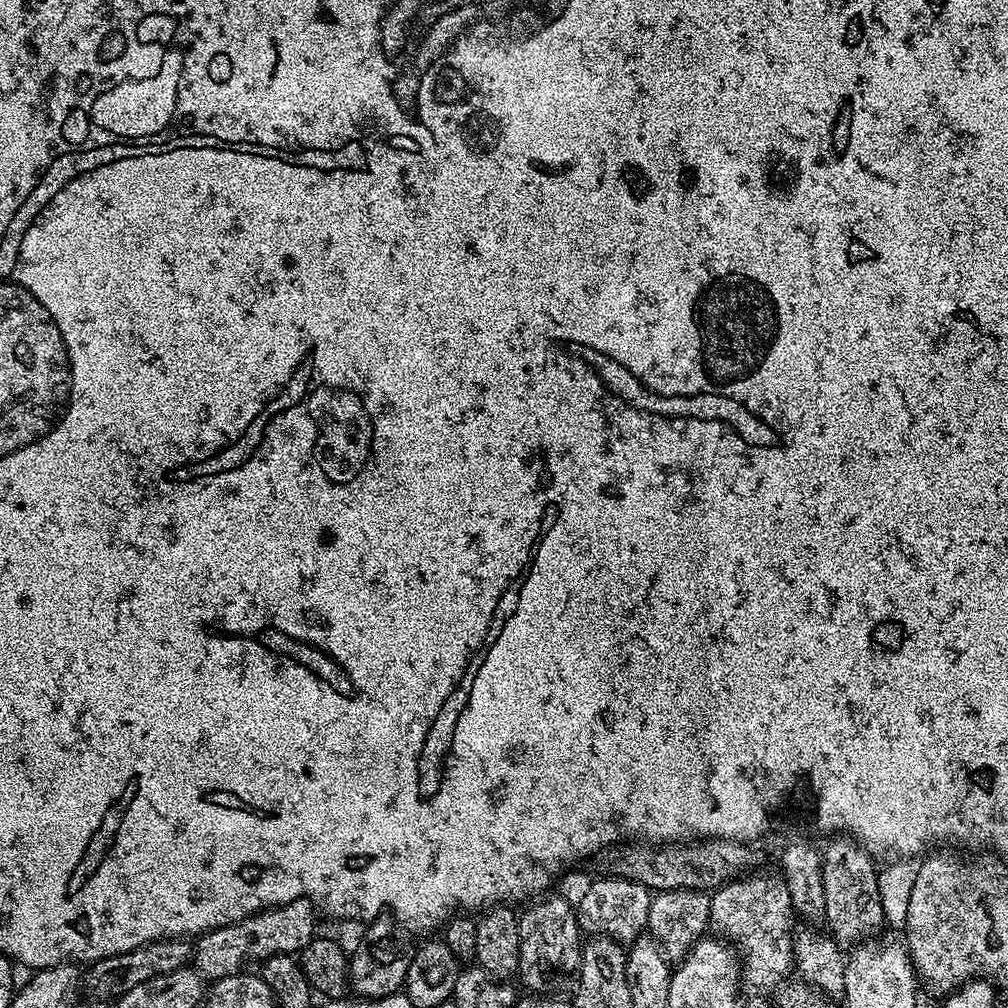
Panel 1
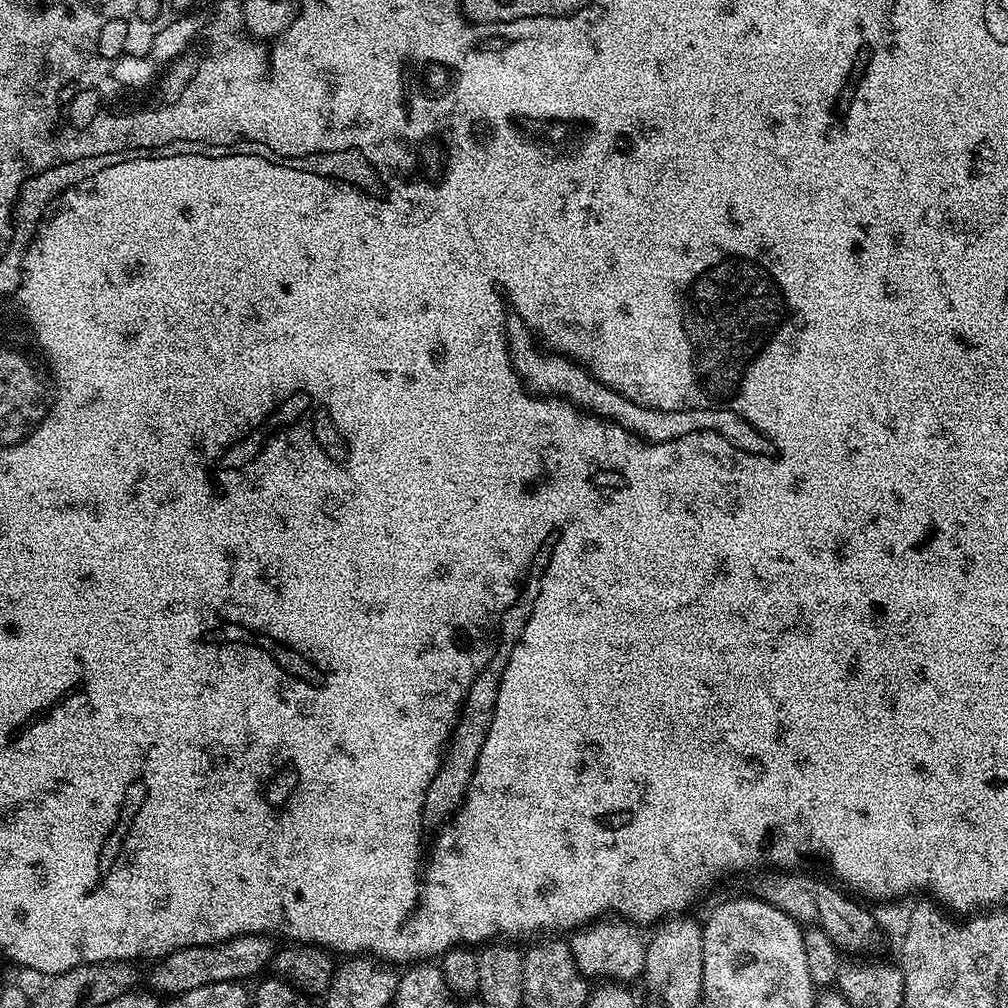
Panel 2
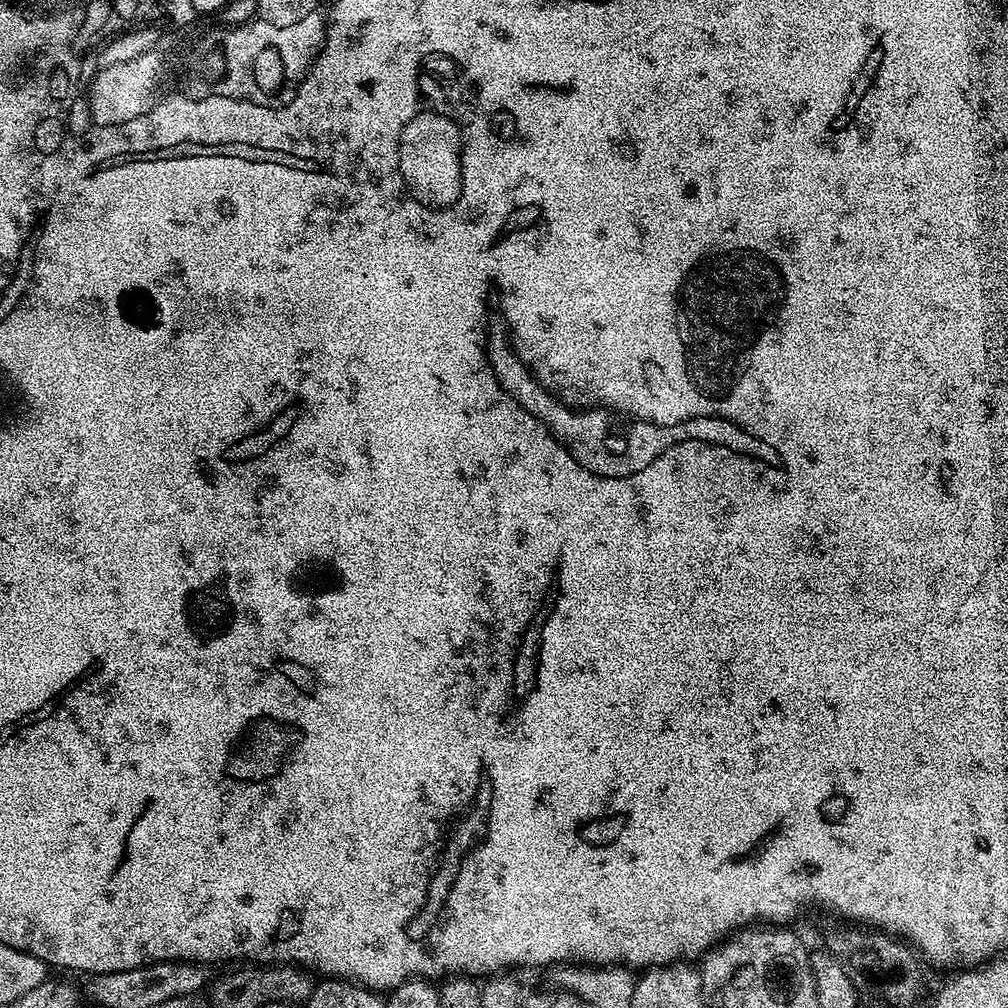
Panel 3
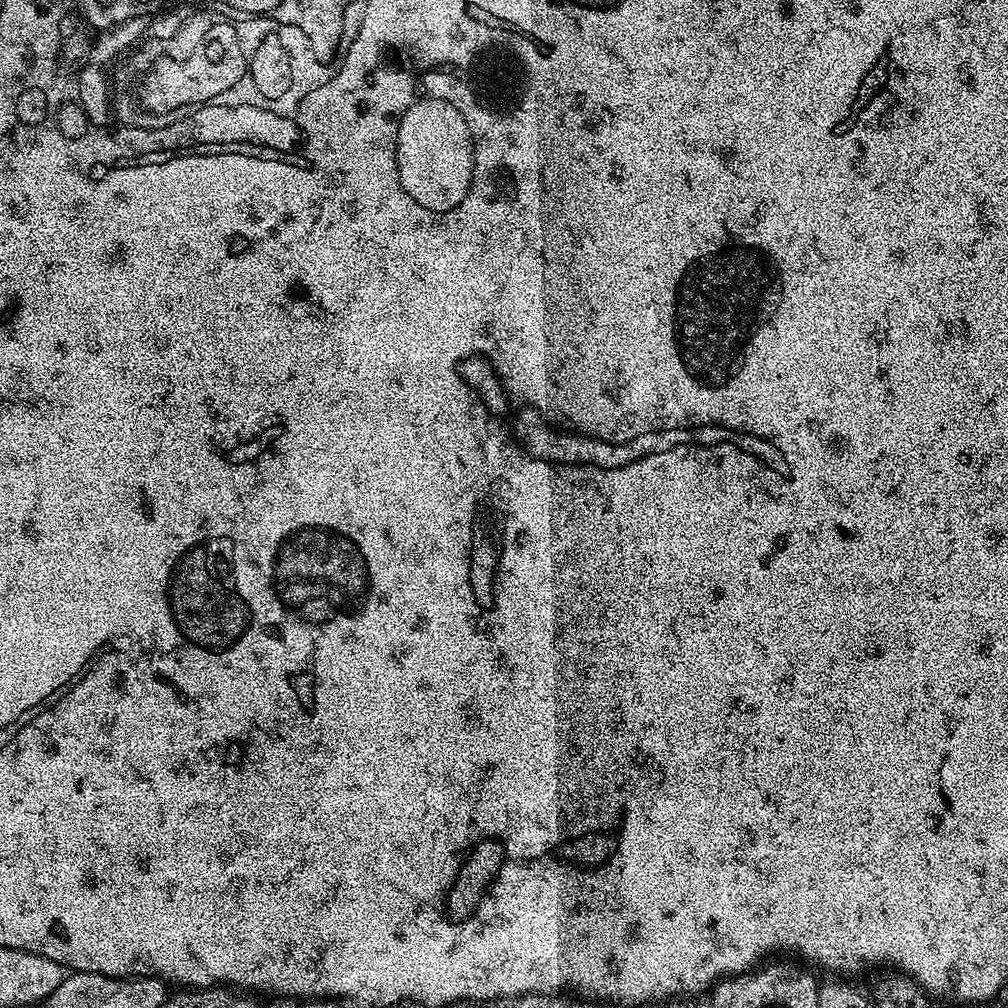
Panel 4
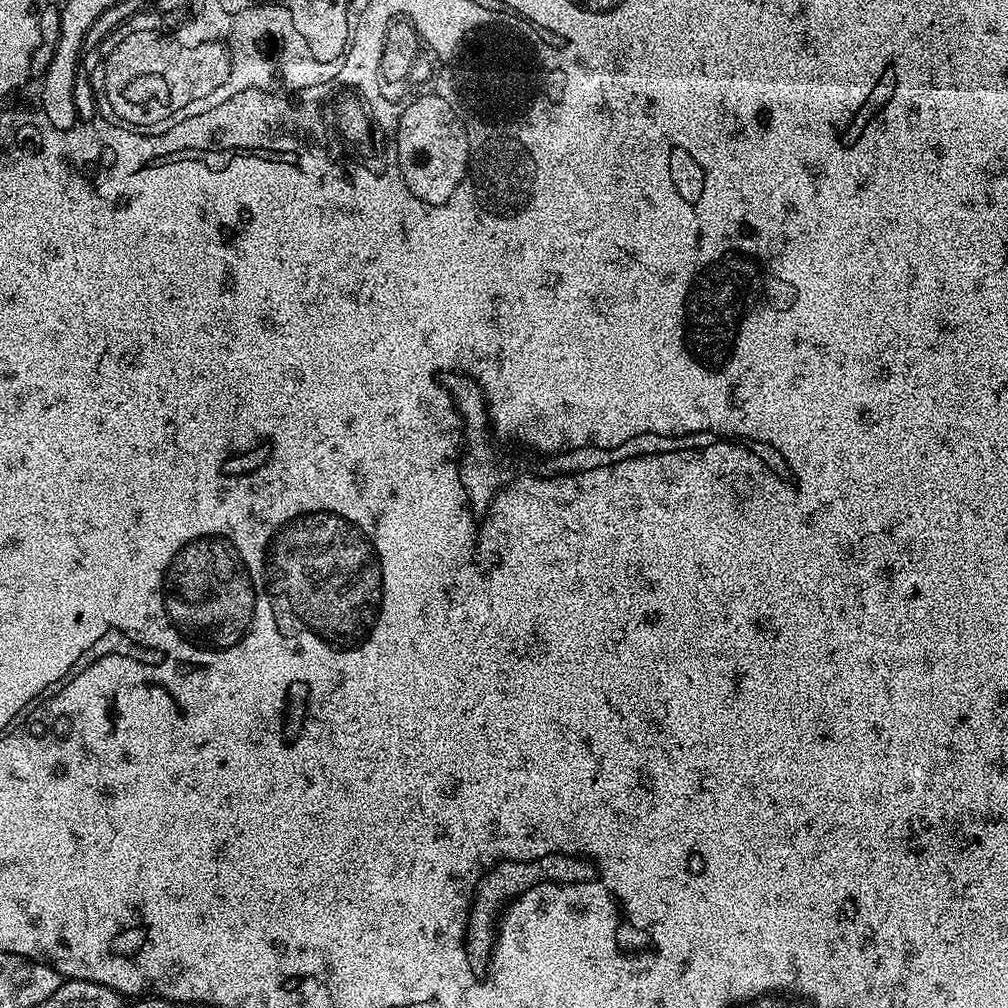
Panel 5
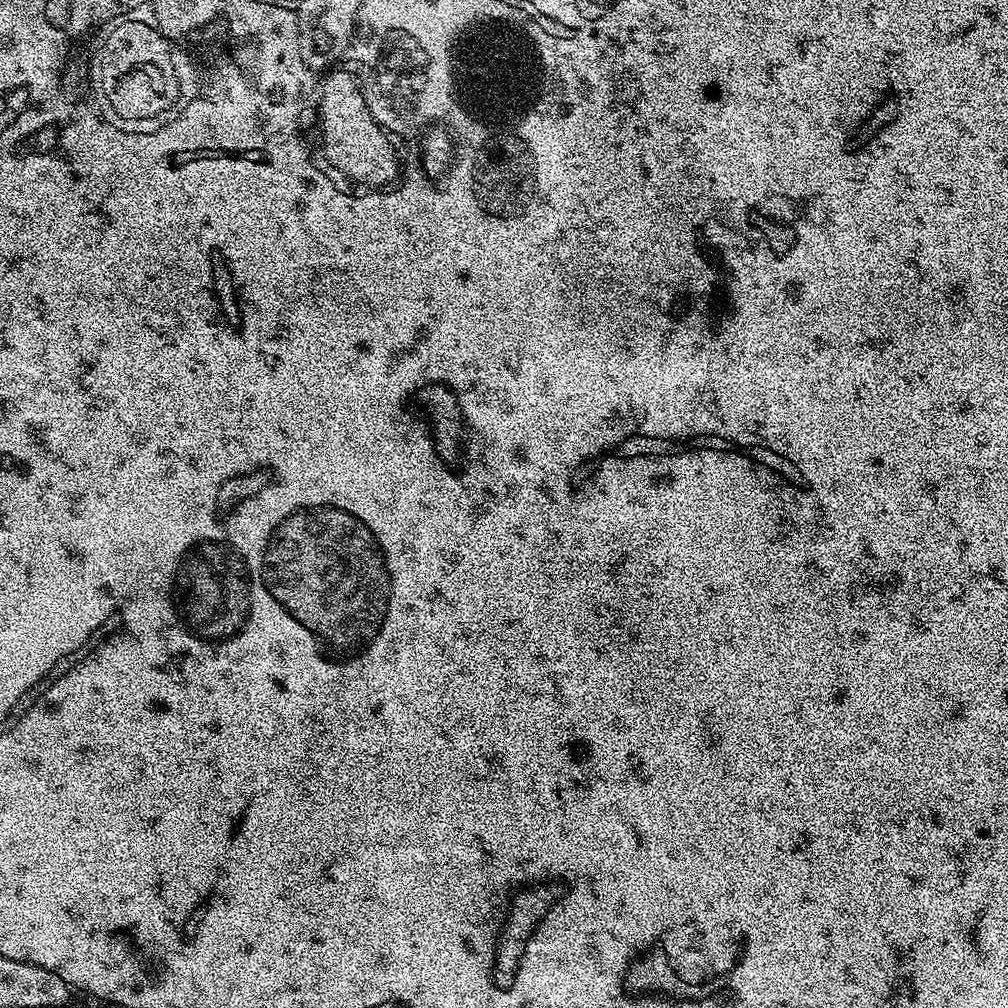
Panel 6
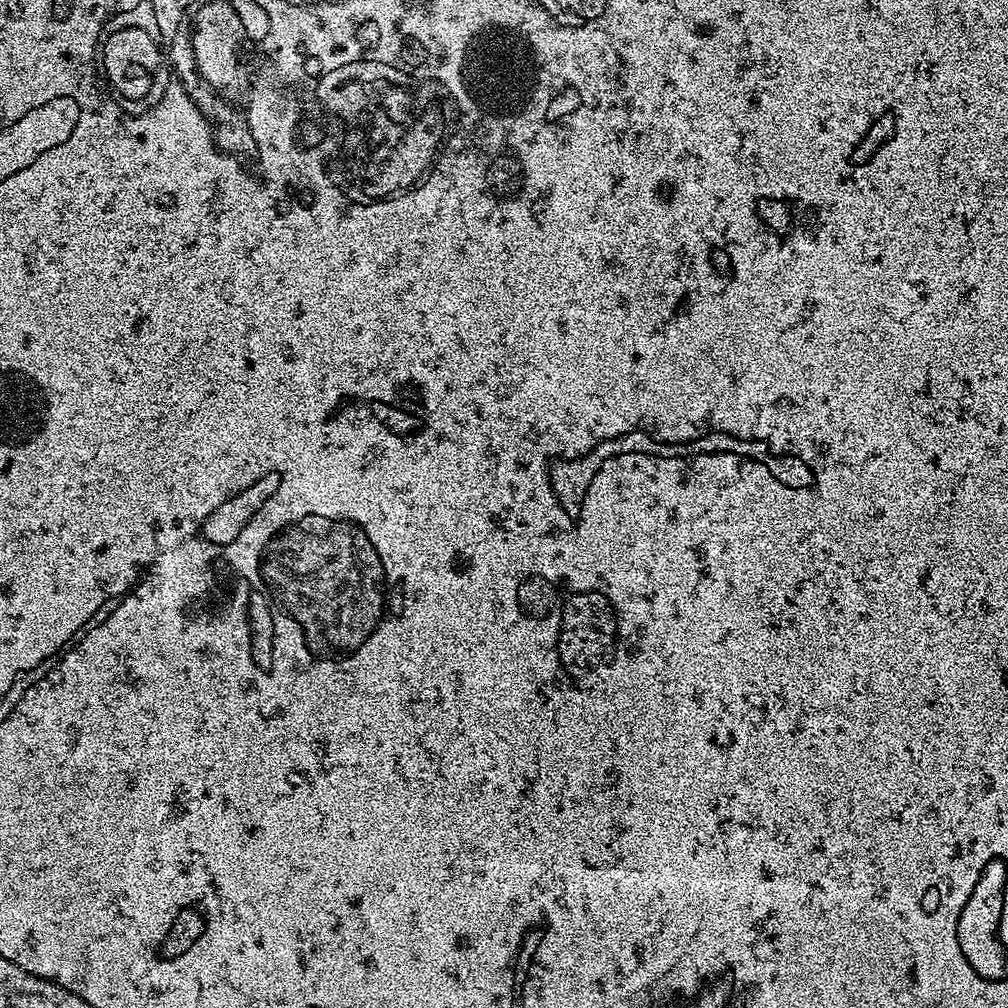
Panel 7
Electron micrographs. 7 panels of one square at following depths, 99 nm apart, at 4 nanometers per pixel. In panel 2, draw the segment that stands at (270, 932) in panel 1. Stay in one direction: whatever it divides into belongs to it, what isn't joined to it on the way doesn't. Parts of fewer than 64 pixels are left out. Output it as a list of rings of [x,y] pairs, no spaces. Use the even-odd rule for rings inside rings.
[[[268,934],[236,936],[233,940],[223,940],[221,944],[186,946],[153,963],[152,973],[149,976],[147,973],[146,984],[148,980],[147,987],[151,991],[171,998],[186,994],[186,990],[195,990],[197,986],[210,986],[210,982],[248,982],[251,976],[259,977],[259,972],[271,965],[276,950],[273,937]]]

